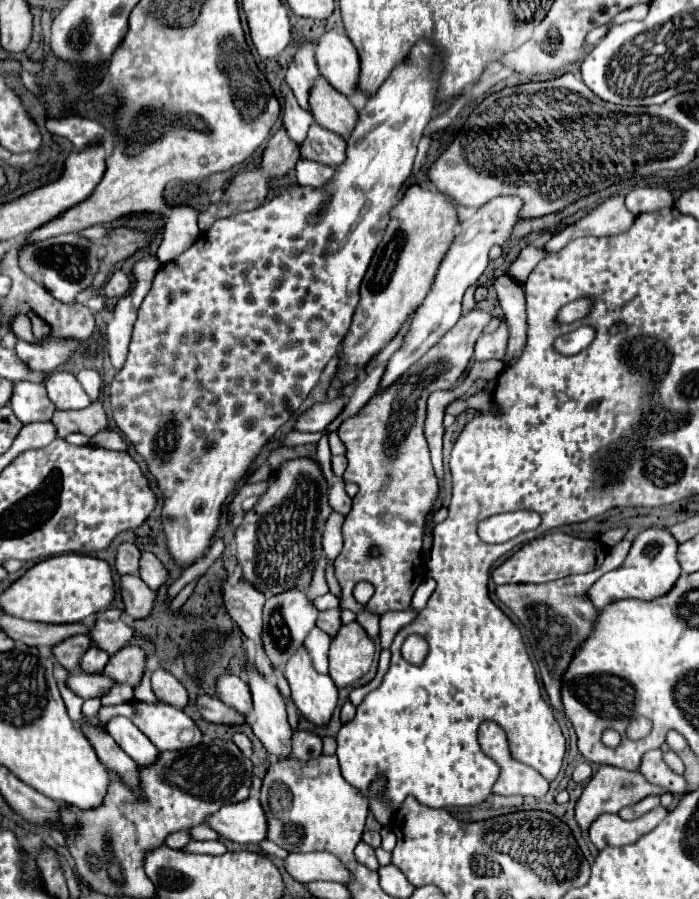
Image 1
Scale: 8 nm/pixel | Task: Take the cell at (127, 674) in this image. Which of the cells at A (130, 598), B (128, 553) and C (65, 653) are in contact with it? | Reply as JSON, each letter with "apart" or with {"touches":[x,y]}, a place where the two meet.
{"A":"apart","B":"apart","C":"apart"}

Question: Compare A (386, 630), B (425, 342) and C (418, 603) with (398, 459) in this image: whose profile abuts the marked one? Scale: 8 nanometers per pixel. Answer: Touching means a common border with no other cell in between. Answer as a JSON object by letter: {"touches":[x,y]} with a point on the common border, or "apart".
{"A":{"touches":[394,611]},"B":{"touches":[420,358]},"C":{"touches":[415,591]}}

